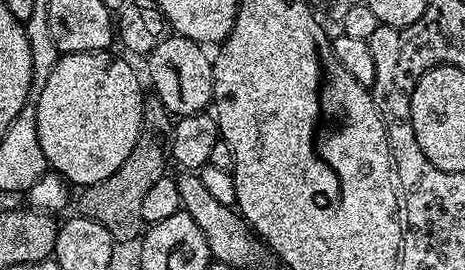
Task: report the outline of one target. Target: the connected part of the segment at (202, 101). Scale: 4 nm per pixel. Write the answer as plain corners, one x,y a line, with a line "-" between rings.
173,33
165,36
146,56
148,74
152,77
155,97
167,108
169,115
203,114
213,105
212,63
205,47
199,42

